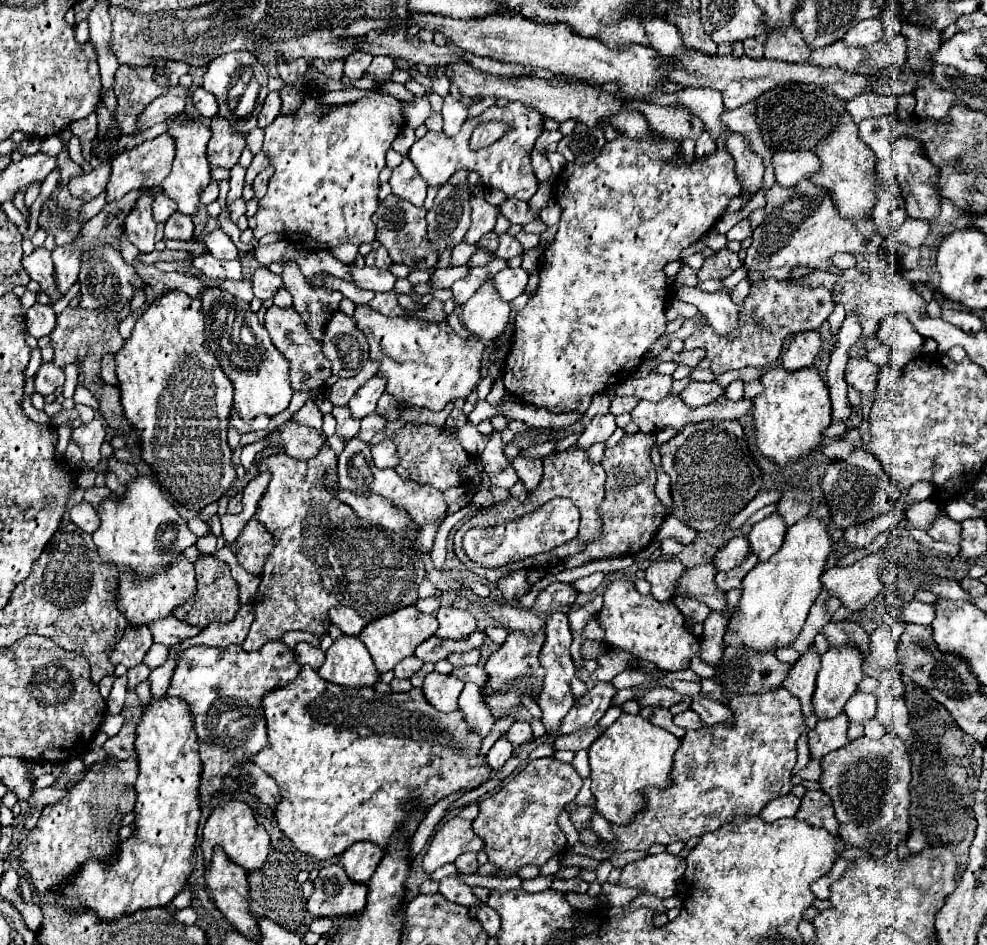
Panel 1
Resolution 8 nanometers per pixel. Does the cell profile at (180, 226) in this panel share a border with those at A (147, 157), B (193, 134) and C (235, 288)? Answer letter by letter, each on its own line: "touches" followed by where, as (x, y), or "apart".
A: apart
B: touches (184, 214)
C: apart

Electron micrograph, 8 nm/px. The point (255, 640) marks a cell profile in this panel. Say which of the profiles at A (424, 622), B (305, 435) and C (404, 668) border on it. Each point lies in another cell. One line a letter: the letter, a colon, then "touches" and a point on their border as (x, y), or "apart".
A: touches (391, 613)
B: touches (306, 458)
C: apart

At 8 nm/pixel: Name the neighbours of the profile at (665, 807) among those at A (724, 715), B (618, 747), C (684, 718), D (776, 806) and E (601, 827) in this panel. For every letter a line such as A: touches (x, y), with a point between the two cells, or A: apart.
A: touches (723, 723)
B: touches (652, 787)
C: touches (694, 729)
D: touches (773, 798)
E: touches (614, 833)

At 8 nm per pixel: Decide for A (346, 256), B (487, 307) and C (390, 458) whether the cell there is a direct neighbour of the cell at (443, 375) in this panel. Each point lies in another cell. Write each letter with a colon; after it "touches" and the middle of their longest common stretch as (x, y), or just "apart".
A: apart
B: touches (479, 340)
C: apart

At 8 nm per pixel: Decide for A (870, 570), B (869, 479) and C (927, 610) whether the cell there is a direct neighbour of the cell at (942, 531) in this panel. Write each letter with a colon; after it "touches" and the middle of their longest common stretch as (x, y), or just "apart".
A: apart
B: apart
C: apart

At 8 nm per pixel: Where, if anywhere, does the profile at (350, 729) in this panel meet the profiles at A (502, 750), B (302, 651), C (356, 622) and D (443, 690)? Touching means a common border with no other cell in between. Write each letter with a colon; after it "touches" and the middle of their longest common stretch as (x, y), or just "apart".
A: touches (488, 762)
B: touches (311, 667)
C: apart
D: touches (433, 705)

